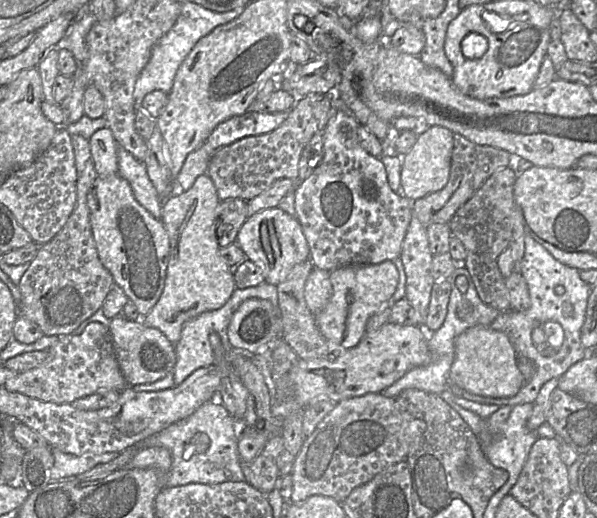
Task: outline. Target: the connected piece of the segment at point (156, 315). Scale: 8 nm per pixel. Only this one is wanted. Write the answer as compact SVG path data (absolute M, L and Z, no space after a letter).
M205 173L187 191L177 190L163 201L161 221L169 236L170 256L162 294L141 321L160 330L176 344L183 325L201 313L221 308L236 289L234 270L219 254L216 236L217 208L220 204L215 185Z

